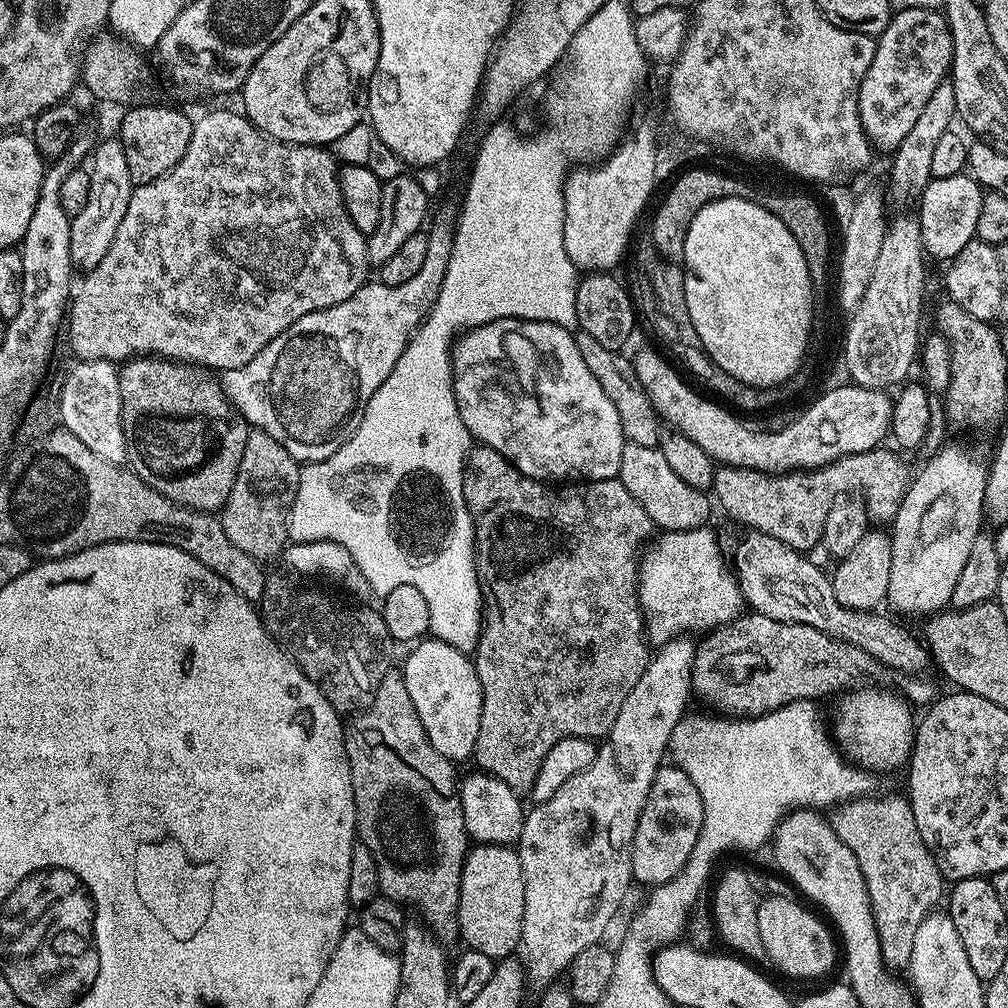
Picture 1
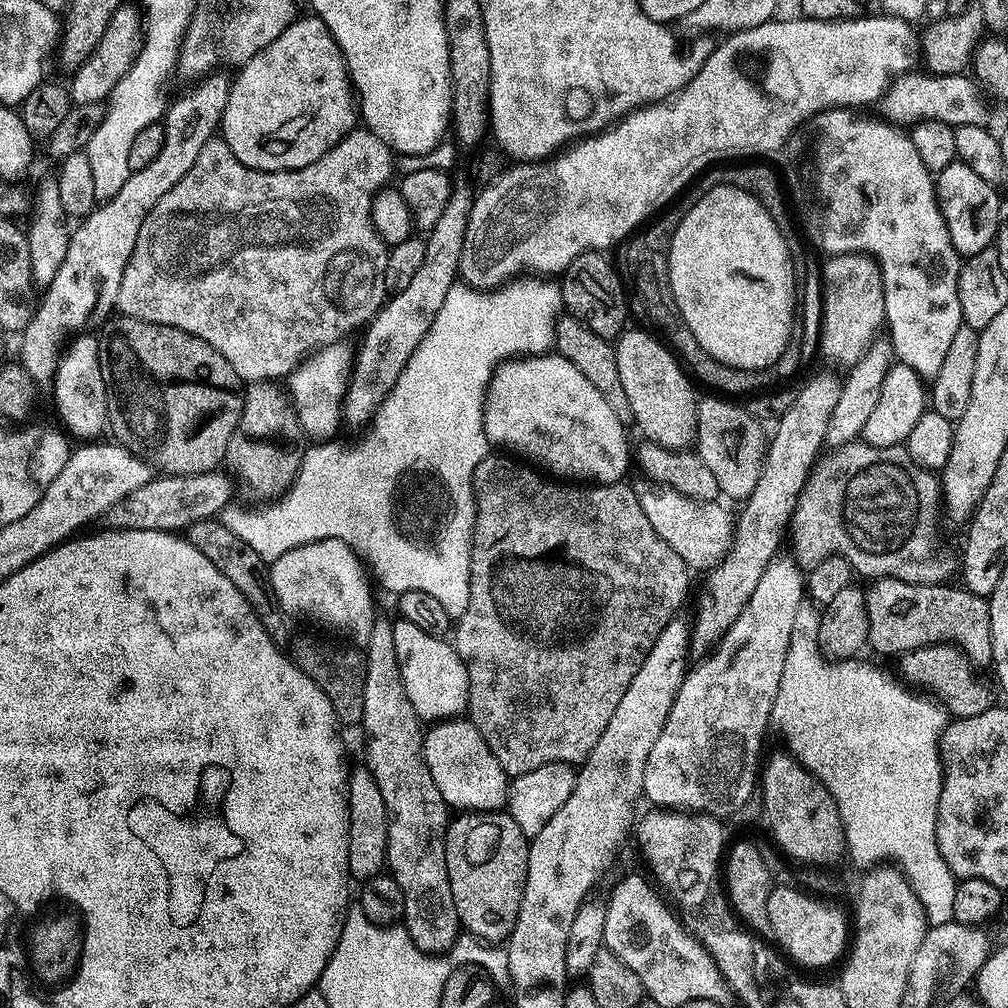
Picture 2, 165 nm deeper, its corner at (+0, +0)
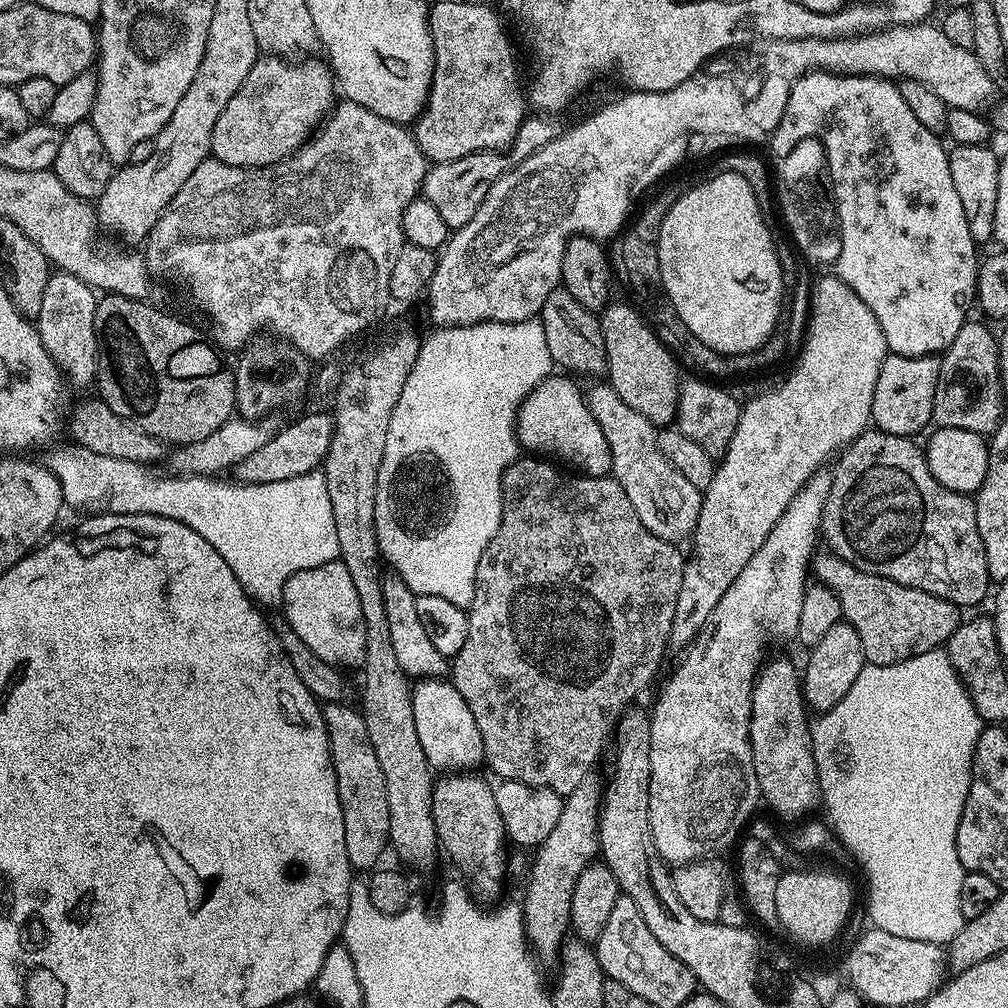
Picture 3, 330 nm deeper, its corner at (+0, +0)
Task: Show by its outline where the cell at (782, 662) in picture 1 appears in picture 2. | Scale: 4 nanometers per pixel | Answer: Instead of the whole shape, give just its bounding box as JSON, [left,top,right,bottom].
[899,644,994,720]

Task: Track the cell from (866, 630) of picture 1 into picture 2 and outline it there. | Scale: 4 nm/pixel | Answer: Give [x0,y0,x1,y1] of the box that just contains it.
[639,490,734,570]

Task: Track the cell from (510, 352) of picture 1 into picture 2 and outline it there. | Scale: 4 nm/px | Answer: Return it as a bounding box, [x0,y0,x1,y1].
[484,354,630,483]

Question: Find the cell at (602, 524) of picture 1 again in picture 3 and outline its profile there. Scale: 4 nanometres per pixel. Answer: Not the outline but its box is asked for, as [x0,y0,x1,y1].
[450,458,685,797]

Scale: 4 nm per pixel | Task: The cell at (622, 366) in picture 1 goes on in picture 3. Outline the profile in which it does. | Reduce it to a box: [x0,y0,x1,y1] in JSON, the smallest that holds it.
[538,286,608,377]

